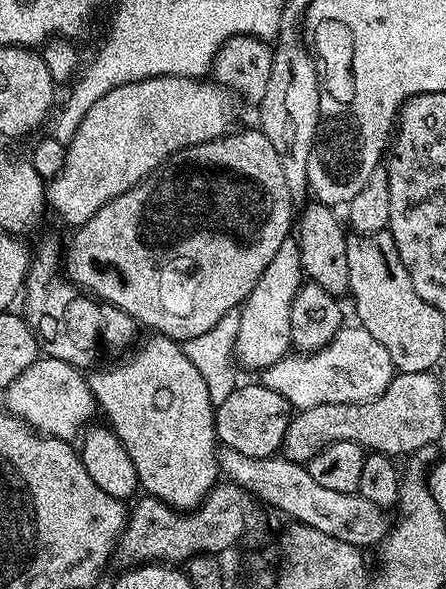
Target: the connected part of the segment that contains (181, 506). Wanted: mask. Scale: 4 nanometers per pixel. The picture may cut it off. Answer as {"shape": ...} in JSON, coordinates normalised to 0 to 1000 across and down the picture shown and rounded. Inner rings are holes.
{"shape":[[[350,565],[332,572],[336,576],[316,591],[309,587],[296,601],[280,606],[291,610],[274,608],[262,613],[274,616],[262,616],[238,630],[211,628],[211,637],[197,638],[200,659],[224,703],[229,698],[244,710],[242,723],[267,742],[267,749],[276,749],[285,769],[294,769],[314,832],[327,842],[365,851],[408,871],[422,871],[464,846],[491,813],[482,689],[455,637],[419,610],[408,584]]]}

